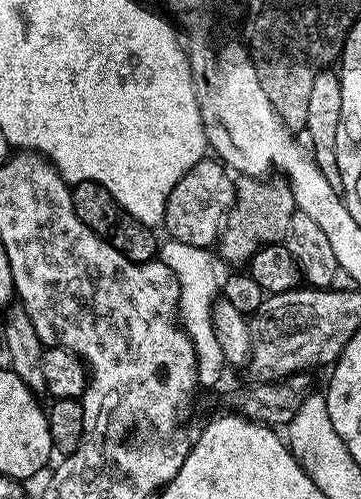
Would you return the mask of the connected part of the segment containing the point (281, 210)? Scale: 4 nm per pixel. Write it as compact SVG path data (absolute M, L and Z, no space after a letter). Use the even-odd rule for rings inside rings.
M244 176L238 178L235 201L227 212L217 242L218 256L223 256L231 267L246 266L264 243L282 242L290 234L291 217L297 212L291 186L283 179L271 180Z

